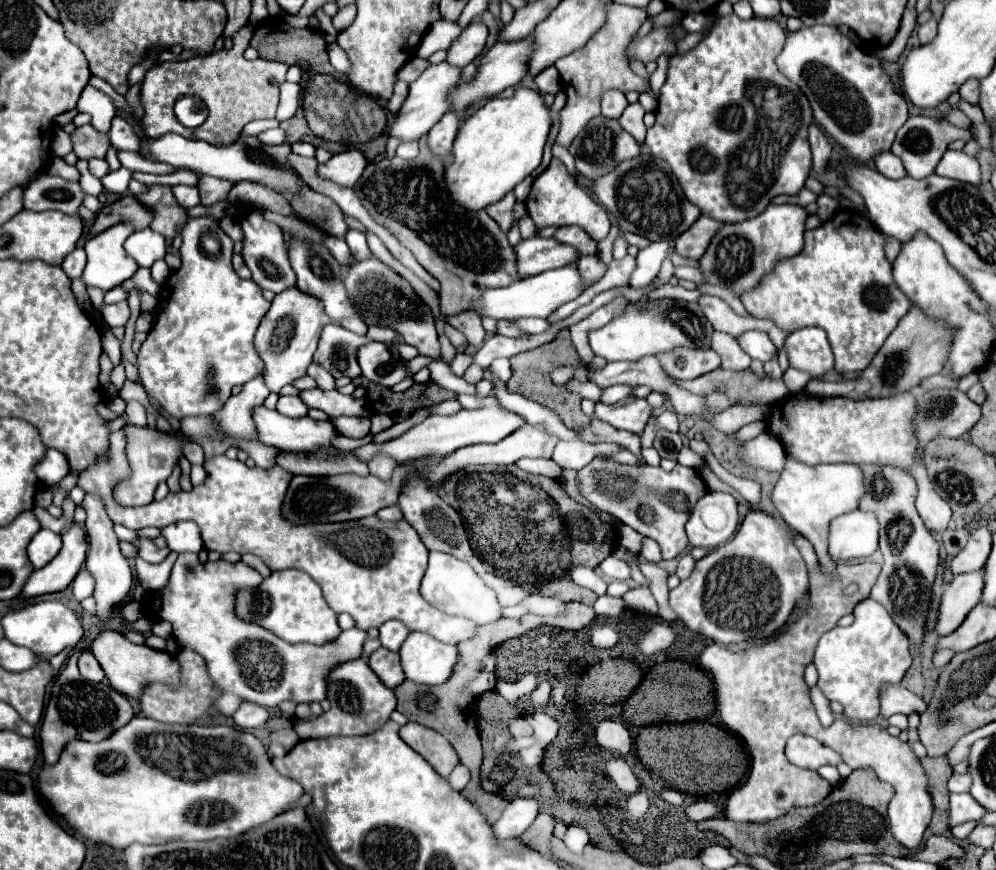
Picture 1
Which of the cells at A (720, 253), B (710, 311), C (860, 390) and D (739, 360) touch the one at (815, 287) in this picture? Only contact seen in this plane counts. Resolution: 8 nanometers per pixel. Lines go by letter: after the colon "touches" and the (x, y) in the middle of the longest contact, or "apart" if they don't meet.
A: touches (775, 266)
B: touches (770, 320)
C: touches (885, 340)
D: apart

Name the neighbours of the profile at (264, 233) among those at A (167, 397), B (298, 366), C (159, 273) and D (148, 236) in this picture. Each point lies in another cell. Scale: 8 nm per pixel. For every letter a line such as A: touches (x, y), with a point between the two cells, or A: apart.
A: touches (256, 284)
B: touches (285, 289)
C: apart
D: apart

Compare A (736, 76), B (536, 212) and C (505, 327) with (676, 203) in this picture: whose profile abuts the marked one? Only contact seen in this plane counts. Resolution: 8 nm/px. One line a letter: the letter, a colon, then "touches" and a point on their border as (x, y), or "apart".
A: touches (678, 182)
B: touches (602, 206)
C: apart

